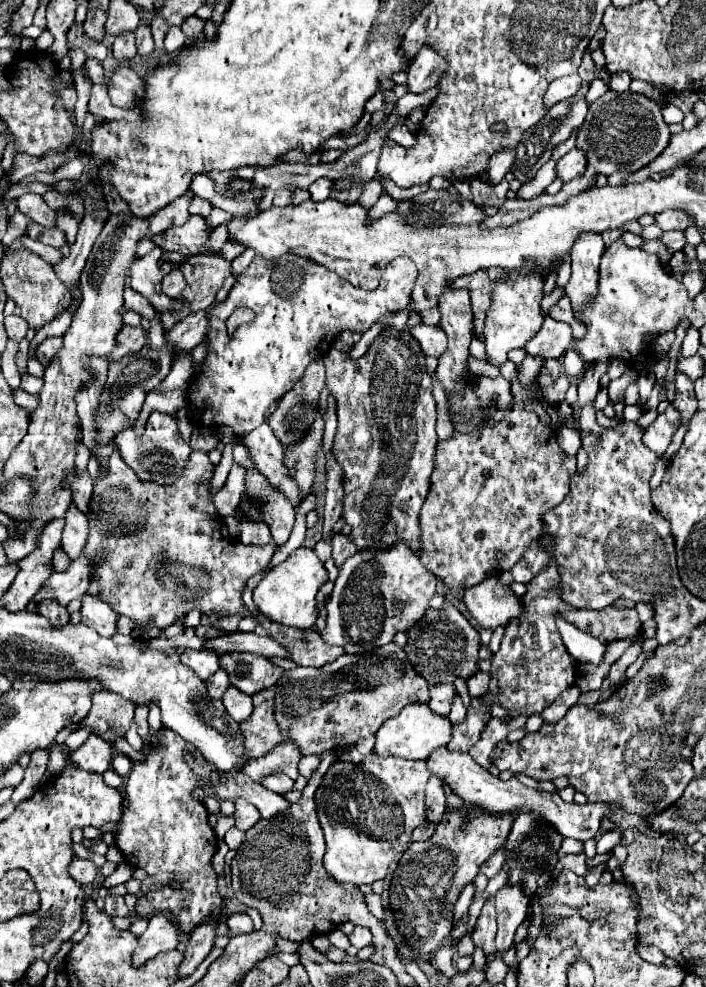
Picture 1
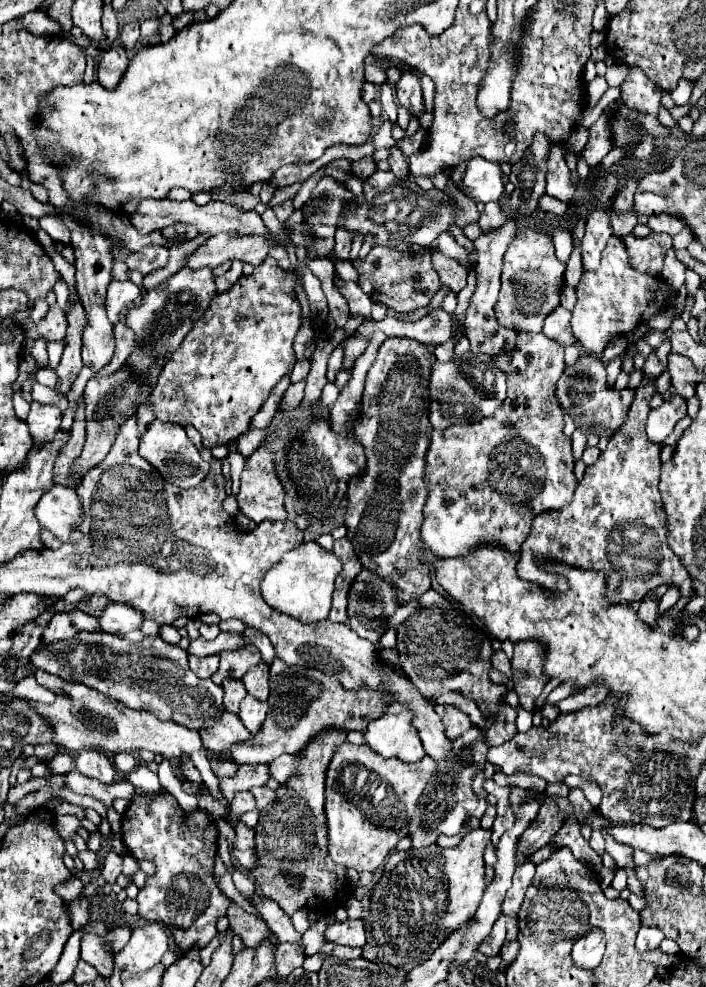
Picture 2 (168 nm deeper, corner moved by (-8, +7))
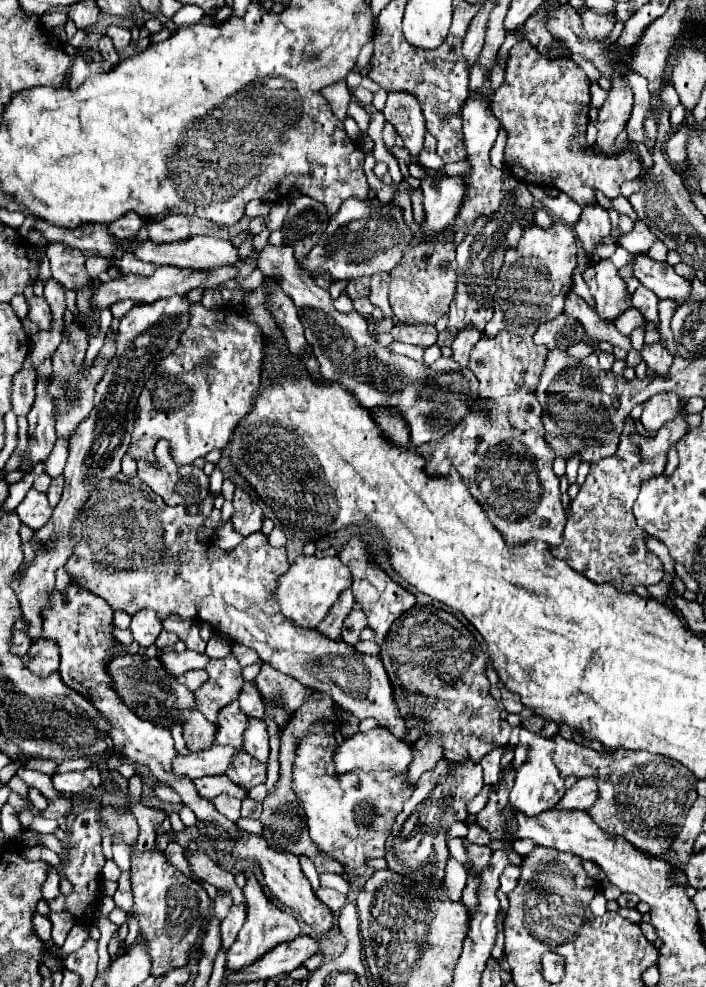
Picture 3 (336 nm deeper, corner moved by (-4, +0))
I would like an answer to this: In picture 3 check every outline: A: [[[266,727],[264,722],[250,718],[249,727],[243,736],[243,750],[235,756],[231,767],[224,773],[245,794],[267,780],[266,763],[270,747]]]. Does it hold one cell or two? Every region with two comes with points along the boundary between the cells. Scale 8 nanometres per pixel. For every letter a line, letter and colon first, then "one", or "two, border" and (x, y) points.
A: two, border (243, 751), (254, 758), (265, 766)

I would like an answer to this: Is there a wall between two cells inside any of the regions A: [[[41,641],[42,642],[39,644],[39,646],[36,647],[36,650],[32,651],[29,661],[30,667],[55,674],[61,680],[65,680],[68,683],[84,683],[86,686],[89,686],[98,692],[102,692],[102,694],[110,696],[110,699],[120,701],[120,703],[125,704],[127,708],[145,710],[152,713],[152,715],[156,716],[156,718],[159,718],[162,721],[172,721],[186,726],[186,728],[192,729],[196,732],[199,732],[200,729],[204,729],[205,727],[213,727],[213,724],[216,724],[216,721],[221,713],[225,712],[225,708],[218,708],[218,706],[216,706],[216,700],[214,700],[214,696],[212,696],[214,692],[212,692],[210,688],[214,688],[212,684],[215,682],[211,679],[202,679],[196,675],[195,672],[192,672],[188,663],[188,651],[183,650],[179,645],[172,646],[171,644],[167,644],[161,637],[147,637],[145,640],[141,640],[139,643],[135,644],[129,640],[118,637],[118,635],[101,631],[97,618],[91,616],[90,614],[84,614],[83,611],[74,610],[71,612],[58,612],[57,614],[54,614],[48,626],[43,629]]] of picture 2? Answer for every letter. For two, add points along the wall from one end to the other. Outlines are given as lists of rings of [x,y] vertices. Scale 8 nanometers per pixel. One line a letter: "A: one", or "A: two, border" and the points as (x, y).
A: two, border (100, 631), (79, 630), (66, 639), (50, 643), (42, 642)

